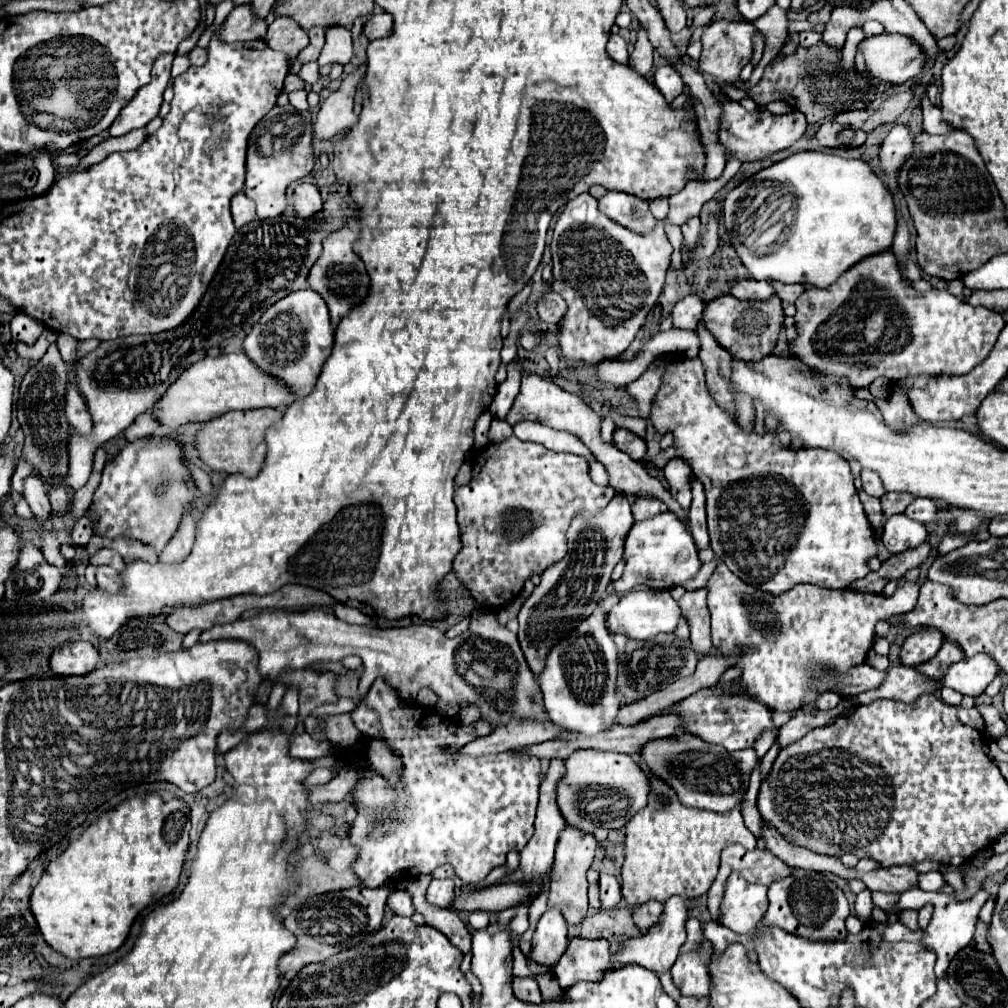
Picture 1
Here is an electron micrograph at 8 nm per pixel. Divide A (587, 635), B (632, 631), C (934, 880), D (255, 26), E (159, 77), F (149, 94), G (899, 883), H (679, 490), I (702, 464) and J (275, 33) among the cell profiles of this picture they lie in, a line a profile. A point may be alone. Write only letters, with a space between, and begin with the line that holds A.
A
B
C
D
E F
G
H
I
J

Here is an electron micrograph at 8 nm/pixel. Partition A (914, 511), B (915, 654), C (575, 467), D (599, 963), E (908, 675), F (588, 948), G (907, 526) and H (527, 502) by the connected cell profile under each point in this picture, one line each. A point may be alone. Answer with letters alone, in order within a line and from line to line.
A
B
C H
D F
E
G

